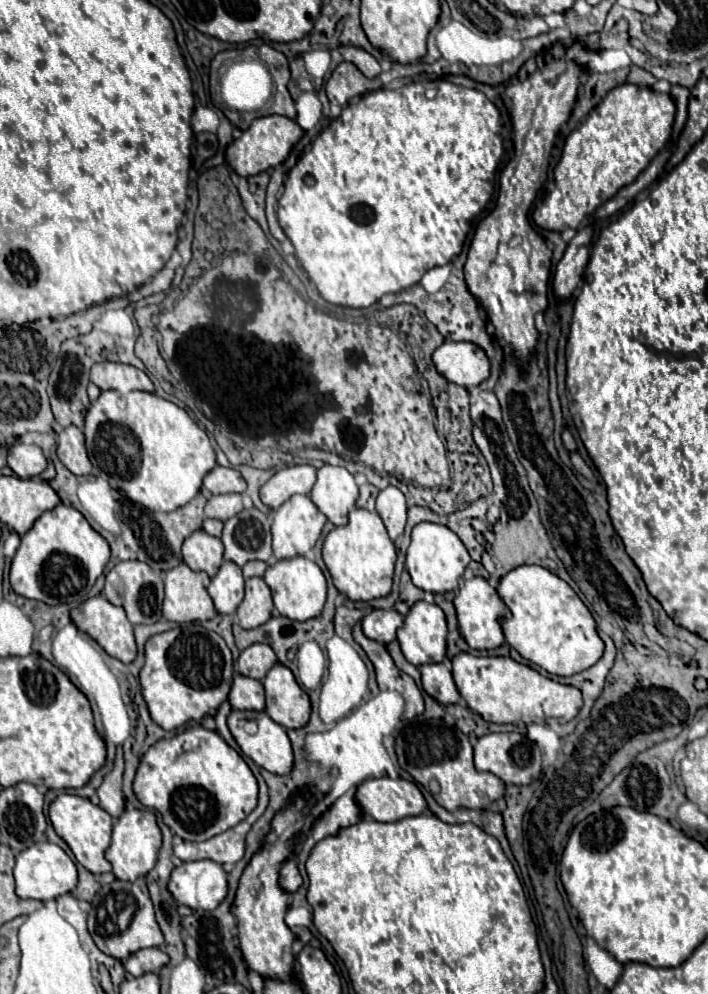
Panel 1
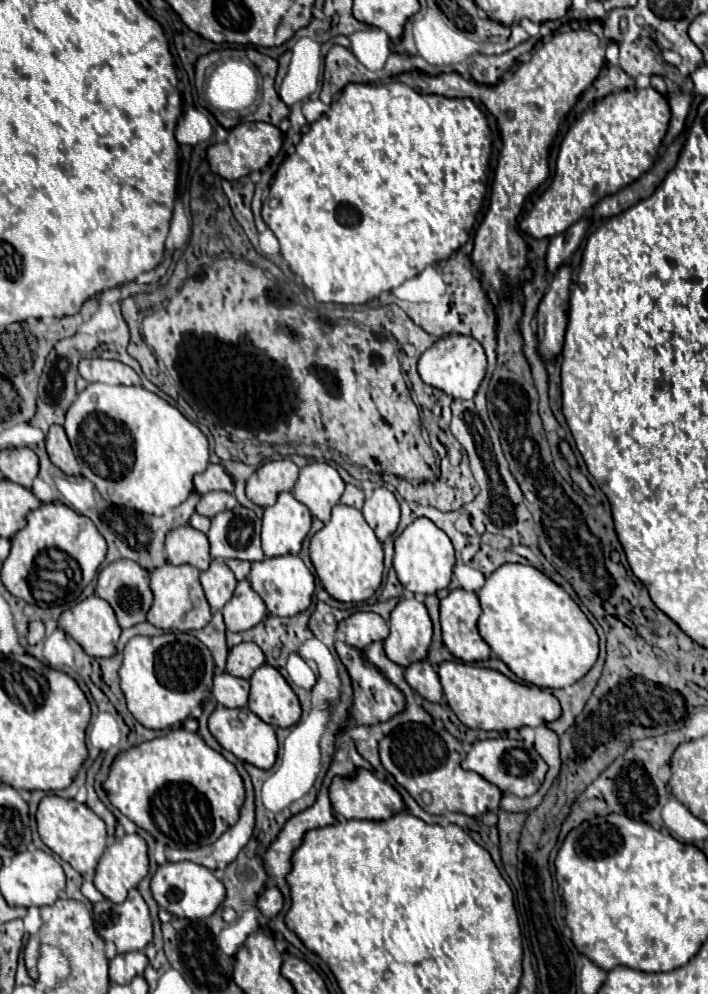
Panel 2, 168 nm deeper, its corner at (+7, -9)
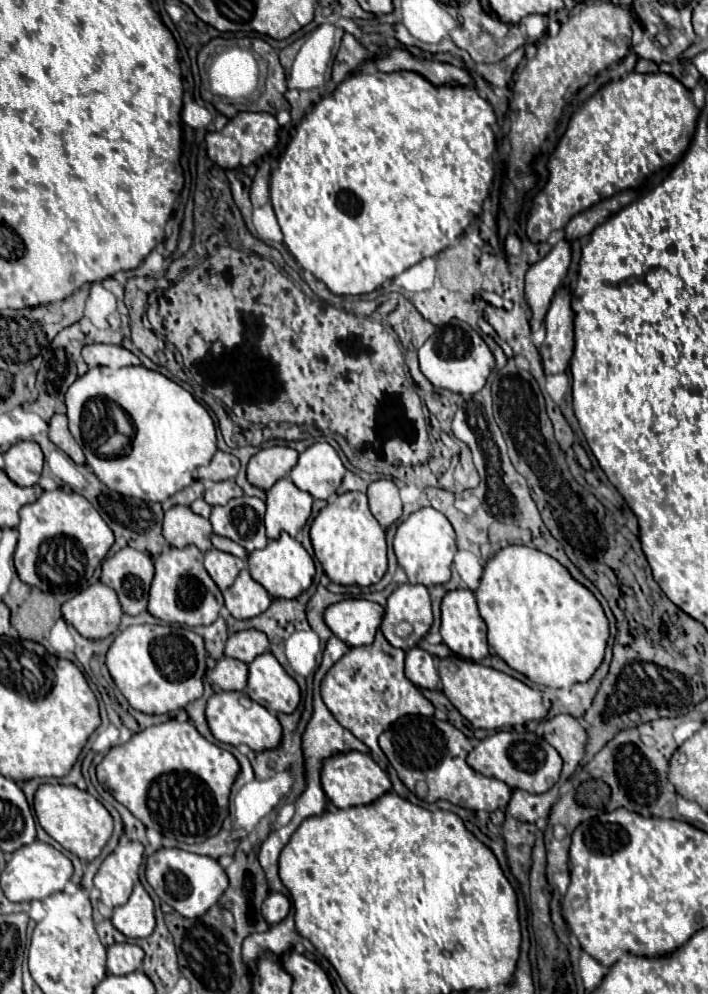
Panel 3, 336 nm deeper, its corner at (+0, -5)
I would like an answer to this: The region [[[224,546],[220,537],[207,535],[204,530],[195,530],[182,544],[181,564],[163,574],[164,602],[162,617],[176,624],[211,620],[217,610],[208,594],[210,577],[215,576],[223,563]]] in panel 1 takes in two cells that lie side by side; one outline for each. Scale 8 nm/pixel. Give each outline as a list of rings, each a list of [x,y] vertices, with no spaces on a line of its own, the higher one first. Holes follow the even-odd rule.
[[[195,530],[182,544],[182,562],[191,570],[215,576],[223,563],[224,546],[220,537],[207,535],[204,530]]]
[[[185,562],[163,574],[162,617],[176,624],[211,620],[217,610],[208,594],[210,577],[191,570]]]

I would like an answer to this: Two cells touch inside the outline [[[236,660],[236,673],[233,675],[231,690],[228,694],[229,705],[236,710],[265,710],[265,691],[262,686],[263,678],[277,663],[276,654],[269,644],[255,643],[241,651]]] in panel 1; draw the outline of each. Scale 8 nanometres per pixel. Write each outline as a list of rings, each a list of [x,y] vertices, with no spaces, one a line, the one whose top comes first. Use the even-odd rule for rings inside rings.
[[[255,643],[241,651],[236,660],[236,673],[263,681],[267,672],[277,663],[276,654],[269,644]]]
[[[235,673],[228,694],[229,705],[236,710],[265,710],[265,691],[262,681]]]

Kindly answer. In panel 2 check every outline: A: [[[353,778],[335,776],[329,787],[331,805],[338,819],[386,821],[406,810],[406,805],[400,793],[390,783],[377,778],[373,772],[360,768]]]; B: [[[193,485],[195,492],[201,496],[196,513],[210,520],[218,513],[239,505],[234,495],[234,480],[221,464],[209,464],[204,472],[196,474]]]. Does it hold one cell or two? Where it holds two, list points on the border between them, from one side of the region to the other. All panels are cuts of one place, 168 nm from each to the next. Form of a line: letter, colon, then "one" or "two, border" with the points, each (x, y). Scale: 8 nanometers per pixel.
A: one
B: two, border (233, 494), (212, 490), (200, 495)

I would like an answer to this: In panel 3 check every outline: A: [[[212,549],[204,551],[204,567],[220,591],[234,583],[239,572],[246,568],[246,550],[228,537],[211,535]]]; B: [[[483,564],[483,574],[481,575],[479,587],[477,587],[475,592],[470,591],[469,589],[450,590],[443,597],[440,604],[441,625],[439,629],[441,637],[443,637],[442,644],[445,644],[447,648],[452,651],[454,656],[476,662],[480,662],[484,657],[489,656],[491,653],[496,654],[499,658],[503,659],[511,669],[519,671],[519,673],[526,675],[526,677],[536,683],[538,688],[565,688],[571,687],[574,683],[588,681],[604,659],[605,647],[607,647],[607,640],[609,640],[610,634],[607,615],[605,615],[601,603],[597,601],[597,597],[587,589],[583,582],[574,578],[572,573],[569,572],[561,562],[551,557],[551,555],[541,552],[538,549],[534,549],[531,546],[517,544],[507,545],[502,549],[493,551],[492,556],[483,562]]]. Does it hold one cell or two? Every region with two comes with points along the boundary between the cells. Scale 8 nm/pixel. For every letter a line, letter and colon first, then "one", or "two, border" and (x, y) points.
A: two, border (213, 548), (225, 550), (244, 560)
B: two, border (474, 592), (478, 614), (486, 626), (486, 639), (491, 652)

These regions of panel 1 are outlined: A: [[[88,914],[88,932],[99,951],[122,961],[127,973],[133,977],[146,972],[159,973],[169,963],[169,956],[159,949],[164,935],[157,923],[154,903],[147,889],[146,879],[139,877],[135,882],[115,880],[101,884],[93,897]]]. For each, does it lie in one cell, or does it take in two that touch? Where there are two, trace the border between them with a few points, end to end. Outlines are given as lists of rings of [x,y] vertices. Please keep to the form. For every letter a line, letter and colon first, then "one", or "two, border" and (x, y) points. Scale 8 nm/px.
A: two, border (157, 947), (142, 947), (130, 953), (122, 961)

